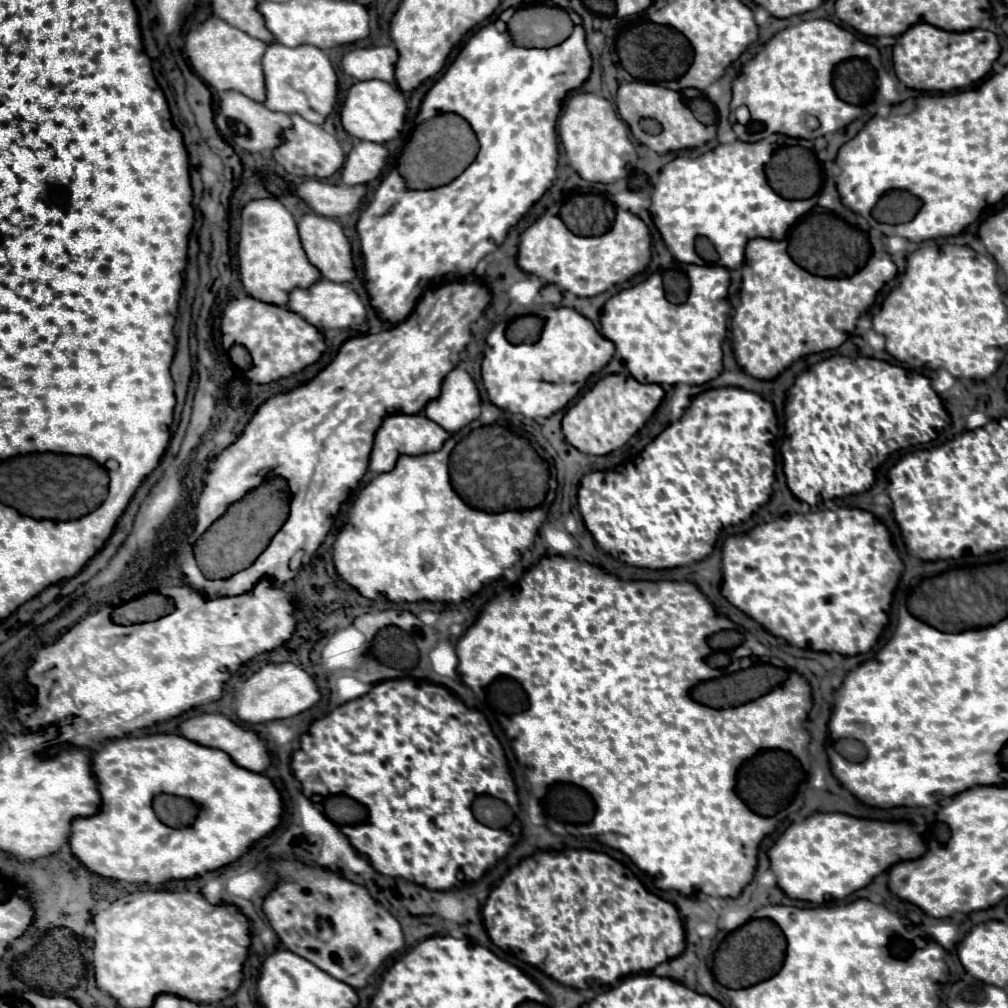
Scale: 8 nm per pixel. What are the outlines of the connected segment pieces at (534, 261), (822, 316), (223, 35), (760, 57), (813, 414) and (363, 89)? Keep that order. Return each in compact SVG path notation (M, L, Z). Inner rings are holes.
M557 204L550 207L520 235L516 263L522 271L554 283L562 291L574 293L576 297L596 297L598 293L608 291L612 285L628 281L648 265L650 231L646 223L630 211L616 209L612 229L600 237L578 237L570 233L558 217L560 207Z
M750 239L742 265L740 305L732 315L734 355L738 365L756 379L774 379L804 355L840 347L854 331L856 319L874 303L878 289L896 275L887 252L872 255L854 277L810 277L787 253L785 239ZM850 307L850 331L848 331Z
M212 15L204 23L200 23L196 29L188 31L186 35L186 55L196 71L196 75L216 89L218 93L234 89L240 91L242 95L262 103L266 93L264 93L264 75L262 75L262 53L266 49L266 43L260 39L250 37L248 33L240 31L238 27L232 27L230 23L222 21L220 17Z
M826 19L804 21L776 33L766 47L742 67L744 95L738 97L738 87L734 87L732 113L740 105L746 105L750 111L748 127L732 125L736 137L740 141L760 141L768 135L780 133L796 139L816 139L846 127L862 113L862 109L836 97L832 89L832 69L844 59L872 55L876 55L872 45L856 39L850 31ZM806 115L814 115L820 121L820 127L808 129Z
M842 355L824 359L796 377L794 385L786 393L784 415L786 439L780 451L786 485L798 501L808 503L810 507L816 507L826 499L868 491L874 485L876 467L898 449L898 443L900 449L928 443L948 425L948 413L926 377L886 361L868 357L850 359Z
M358 81L348 89L346 101L340 111L340 121L344 131L356 139L386 143L398 137L404 125L404 113L406 113L406 101L396 85L386 81Z

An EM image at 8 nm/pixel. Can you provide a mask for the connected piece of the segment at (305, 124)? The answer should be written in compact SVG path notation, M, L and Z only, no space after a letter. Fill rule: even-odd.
M290 115L292 117L292 127L282 133L282 143L272 151L272 157L278 165L282 165L290 175L300 175L300 177L330 177L334 175L344 161L344 153L336 141L334 135L326 133L320 125L306 121L300 115Z

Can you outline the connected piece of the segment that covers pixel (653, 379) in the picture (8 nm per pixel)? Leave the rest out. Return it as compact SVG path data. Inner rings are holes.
M692 265L688 269L690 295L684 303L672 305L664 297L660 273L650 275L646 281L622 289L610 297L600 311L600 333L616 345L616 353L624 359L628 373L640 383L658 383L658 385L702 385L722 373L722 339L726 335L726 313L728 313L728 285L730 275L718 265Z

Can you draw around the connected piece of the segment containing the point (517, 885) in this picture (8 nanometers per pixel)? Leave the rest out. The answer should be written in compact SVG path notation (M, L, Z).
M570 849L568 855L540 851L522 859L502 883L490 891L482 907L482 921L494 945L578 991L592 985L610 985L628 973L652 971L656 965L684 951L684 927L676 907L648 893L644 885L612 857L586 849Z

